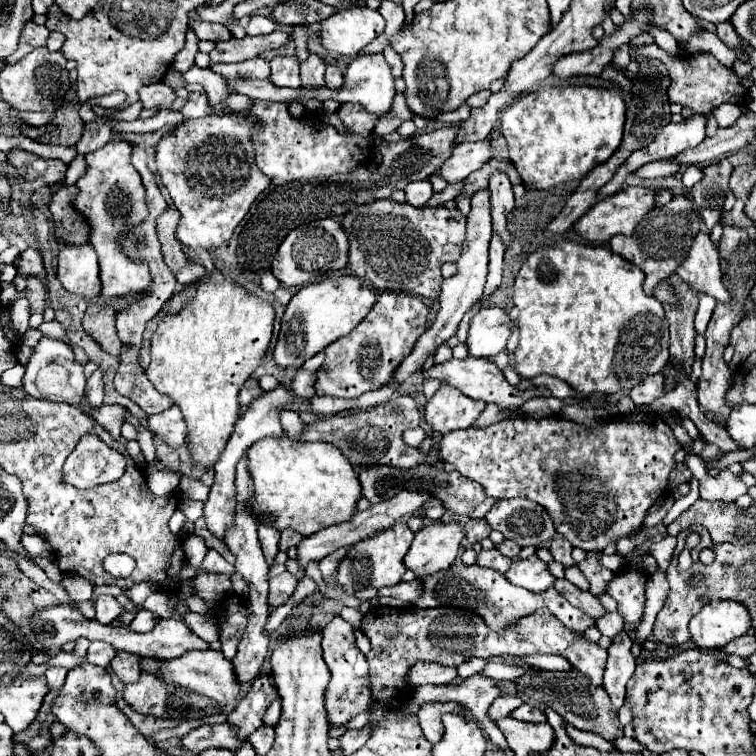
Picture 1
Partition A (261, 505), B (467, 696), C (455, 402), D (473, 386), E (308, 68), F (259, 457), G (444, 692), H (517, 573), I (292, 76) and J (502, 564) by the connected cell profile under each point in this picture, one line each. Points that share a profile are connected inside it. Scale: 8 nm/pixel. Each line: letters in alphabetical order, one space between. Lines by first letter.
A F
B G
C
D
E
H
I
J

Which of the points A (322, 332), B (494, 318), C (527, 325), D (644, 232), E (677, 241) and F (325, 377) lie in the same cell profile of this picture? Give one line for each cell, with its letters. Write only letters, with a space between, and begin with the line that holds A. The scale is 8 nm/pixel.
A
B
C
D E
F

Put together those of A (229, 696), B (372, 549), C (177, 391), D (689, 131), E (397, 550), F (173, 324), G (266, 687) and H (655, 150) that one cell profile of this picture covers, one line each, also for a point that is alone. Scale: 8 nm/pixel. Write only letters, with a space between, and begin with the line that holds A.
A
B E
C F
D H
G

